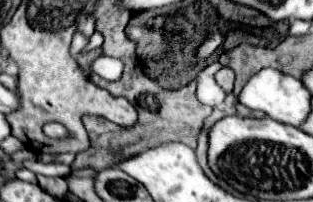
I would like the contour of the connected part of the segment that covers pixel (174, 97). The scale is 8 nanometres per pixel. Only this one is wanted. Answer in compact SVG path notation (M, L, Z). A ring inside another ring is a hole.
M127 62L123 78L117 82L103 80L99 76L93 76L91 82L95 82L101 88L107 88L111 94L125 96L129 102L133 102L139 110L139 126L135 130L121 128L117 124L89 124L89 136L91 136L91 148L85 150L83 154L77 154L77 160L71 164L71 170L83 170L83 168L93 168L95 172L103 168L117 166L121 160L133 158L141 154L143 150L149 150L153 146L161 146L165 142L183 142L191 146L193 150L197 148L197 136L203 128L203 122L207 116L213 114L211 106L205 106L197 100L197 94L193 90L193 82L185 88L179 90L165 90L157 82L153 82L149 76L139 72L139 62Z

